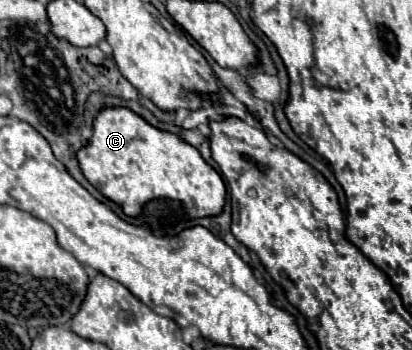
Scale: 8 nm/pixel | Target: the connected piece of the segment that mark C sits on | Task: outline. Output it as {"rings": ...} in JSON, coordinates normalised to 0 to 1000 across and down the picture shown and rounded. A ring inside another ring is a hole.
{"rings":[[[308,306],[240,311],[226,340],[226,386],[187,431],[187,460],[211,517],[255,563],[289,580],[313,620],[333,620],[342,586],[376,563],[434,574],[459,620],[527,614],[546,586],[546,523],[488,437],[434,386],[371,363]]]}

